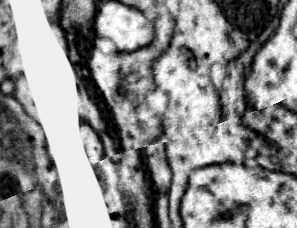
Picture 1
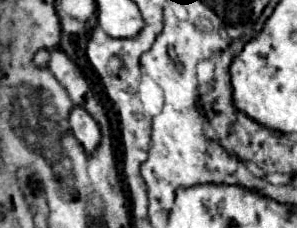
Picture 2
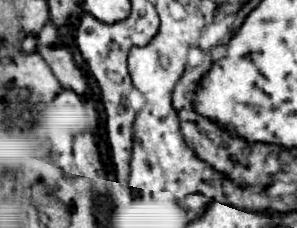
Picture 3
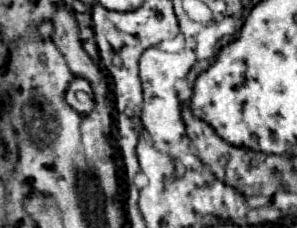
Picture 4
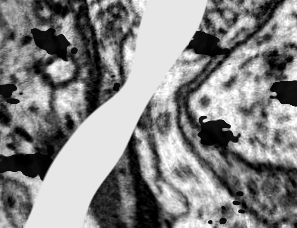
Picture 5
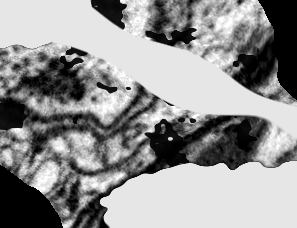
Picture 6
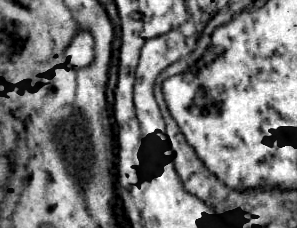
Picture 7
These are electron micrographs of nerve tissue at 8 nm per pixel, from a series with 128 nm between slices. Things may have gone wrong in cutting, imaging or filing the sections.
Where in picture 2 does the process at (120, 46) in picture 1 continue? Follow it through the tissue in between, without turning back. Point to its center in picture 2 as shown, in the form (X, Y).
(119, 16)

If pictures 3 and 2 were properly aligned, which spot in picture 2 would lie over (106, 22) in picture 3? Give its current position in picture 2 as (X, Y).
(118, 24)

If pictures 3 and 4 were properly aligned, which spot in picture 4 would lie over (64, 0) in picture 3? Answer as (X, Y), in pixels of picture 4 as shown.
(76, 1)

